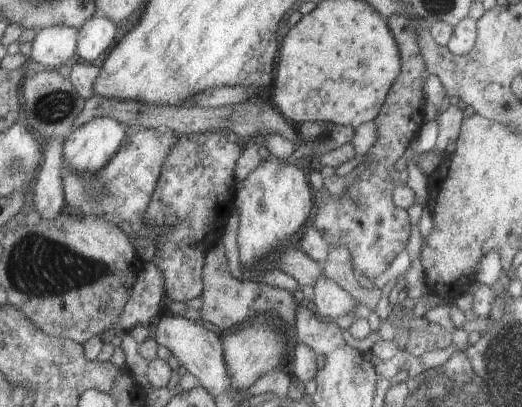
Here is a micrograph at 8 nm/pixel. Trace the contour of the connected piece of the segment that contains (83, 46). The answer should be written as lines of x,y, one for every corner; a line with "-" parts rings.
92,16
79,28
76,59
84,62
98,60
116,42
118,28
113,20

